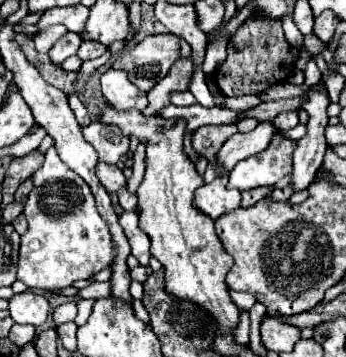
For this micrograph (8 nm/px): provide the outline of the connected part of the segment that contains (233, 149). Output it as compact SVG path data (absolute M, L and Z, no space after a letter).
M260 122L248 134L240 134L240 132L234 134L220 148L218 164L224 166L226 172L230 172L236 166L236 162L240 162L242 158L248 158L252 154L258 154L258 152L266 150L270 146L270 140L274 138L276 132L278 132L278 128L274 126L274 122Z

